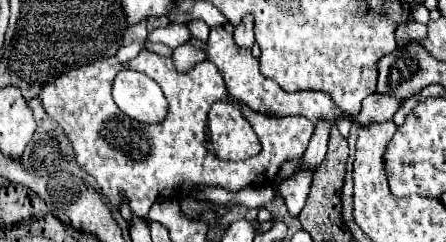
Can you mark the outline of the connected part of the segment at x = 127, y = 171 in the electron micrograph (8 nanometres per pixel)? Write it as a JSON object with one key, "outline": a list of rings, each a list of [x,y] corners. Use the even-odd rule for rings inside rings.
{"outline":[[[141,50],[139,58],[125,64],[121,64],[117,58],[103,58],[69,70],[51,82],[51,86],[43,88],[41,102],[45,112],[63,128],[69,142],[73,144],[77,164],[95,178],[109,202],[121,208],[125,198],[131,212],[139,218],[145,218],[159,196],[179,196],[197,184],[223,186],[235,192],[245,186],[253,186],[255,180],[259,184],[269,182],[279,172],[283,162],[301,158],[305,152],[313,136],[313,124],[309,120],[301,116],[257,118],[259,114],[245,108],[243,114],[255,128],[263,146],[259,160],[255,162],[255,158],[247,158],[241,162],[221,162],[219,158],[213,158],[213,154],[209,154],[203,144],[205,122],[211,104],[225,96],[225,82],[209,60],[199,62],[191,72],[183,74],[175,70],[171,58]],[[125,68],[151,76],[163,88],[169,102],[169,114],[163,124],[145,126],[121,114],[111,98],[111,86],[117,72]]]}

